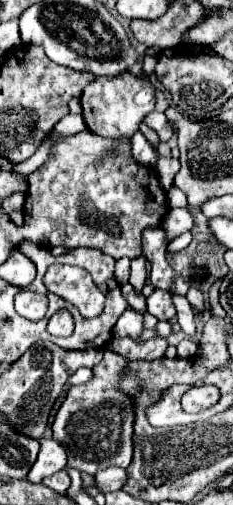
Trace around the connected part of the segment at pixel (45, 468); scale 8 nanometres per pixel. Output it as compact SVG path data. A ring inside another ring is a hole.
M41 438L39 442L41 442L41 450L39 450L37 462L33 464L31 472L27 474L29 482L41 482L43 478L67 466L67 454L59 442L55 442L53 438Z

